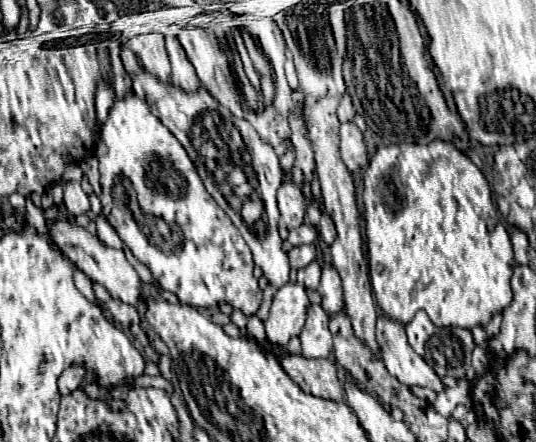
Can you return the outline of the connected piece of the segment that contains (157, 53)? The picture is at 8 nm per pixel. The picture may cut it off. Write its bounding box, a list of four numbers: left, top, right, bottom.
[127,34,171,82]

